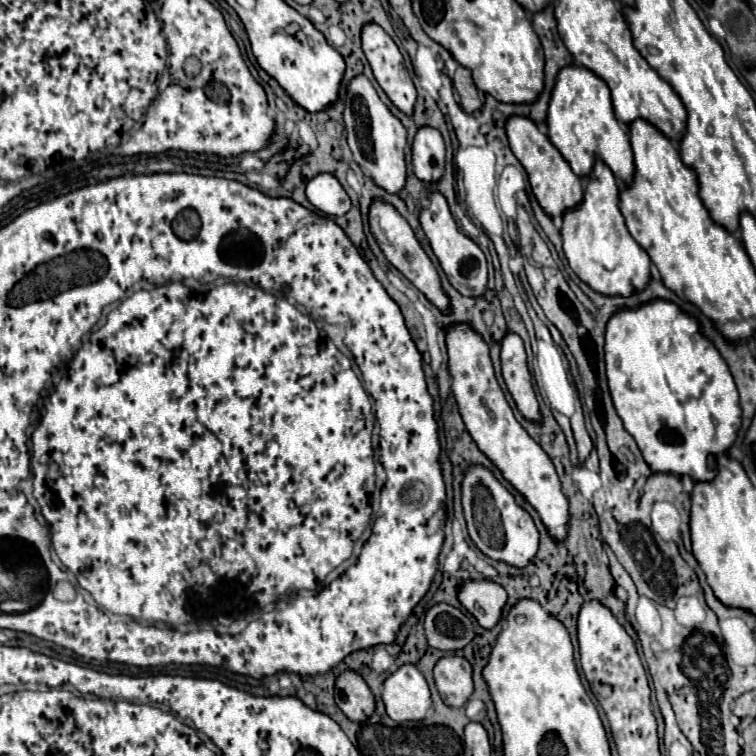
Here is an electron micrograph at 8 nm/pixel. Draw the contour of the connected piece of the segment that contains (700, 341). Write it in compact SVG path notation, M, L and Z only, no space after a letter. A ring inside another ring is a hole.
M660 297L634 309L622 307L608 319L604 353L614 407L652 471L688 475L694 481L712 479L716 473L708 469L708 455L720 455L730 449L740 429L742 411L732 373L714 343L700 333L700 321L688 317L676 303Z

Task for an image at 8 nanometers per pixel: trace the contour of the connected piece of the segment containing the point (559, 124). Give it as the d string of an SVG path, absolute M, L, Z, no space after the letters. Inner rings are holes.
M566 65L558 71L548 103L546 125L550 141L570 163L576 175L588 175L588 167L592 167L592 155L600 155L620 183L628 183L628 179L632 179L634 159L628 133L614 115L608 85L590 69L582 65Z

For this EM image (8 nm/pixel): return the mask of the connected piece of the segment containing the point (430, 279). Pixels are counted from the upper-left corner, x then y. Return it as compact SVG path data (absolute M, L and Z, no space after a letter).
M372 201L370 205L370 215L368 215L368 223L370 223L370 231L376 237L380 249L384 251L386 259L420 291L428 297L428 301L432 305L436 305L442 313L450 313L450 299L442 287L440 275L436 271L436 267L432 265L430 257L424 253L424 249L420 247L418 239L414 237L412 227L406 223L406 219L388 203L382 201Z

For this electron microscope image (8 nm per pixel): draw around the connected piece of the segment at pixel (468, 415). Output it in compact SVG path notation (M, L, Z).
M450 327L446 343L448 343L448 369L452 375L452 391L468 433L476 441L478 449L502 471L504 479L538 511L548 535L556 543L566 541L570 527L568 497L562 491L562 483L558 479L552 459L516 421L496 381L494 367L488 355L488 345L470 327Z

